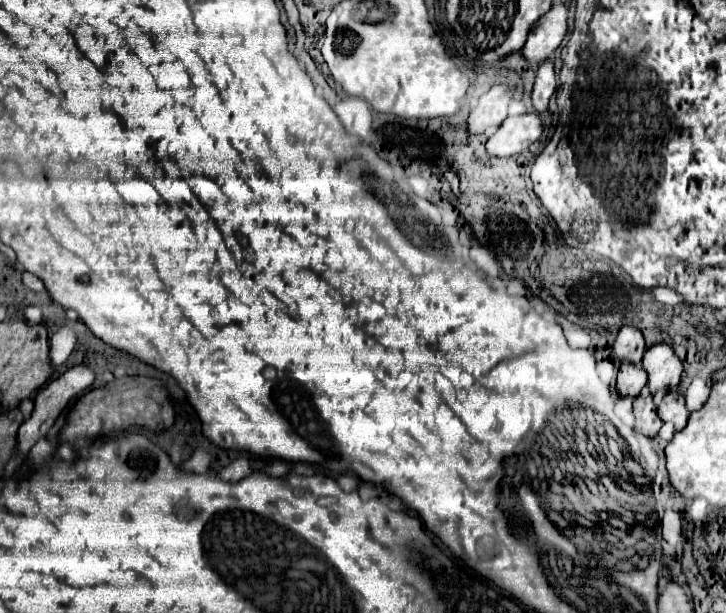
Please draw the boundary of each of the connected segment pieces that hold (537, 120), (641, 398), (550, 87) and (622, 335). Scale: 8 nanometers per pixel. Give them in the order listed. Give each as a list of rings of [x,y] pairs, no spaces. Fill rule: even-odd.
[[[524,113],[508,117],[498,131],[486,141],[486,151],[494,157],[510,157],[528,149],[542,135],[542,117]]]
[[[644,389],[636,399],[634,399],[634,427],[638,433],[646,437],[656,437],[662,423],[656,415],[656,405],[652,401],[652,395],[648,389]]]
[[[546,61],[538,67],[536,73],[536,83],[534,83],[534,91],[532,91],[532,101],[534,101],[534,109],[538,113],[544,113],[548,109],[548,101],[552,97],[552,93],[556,91],[556,73],[554,73],[554,63]]]
[[[622,327],[612,345],[614,357],[626,363],[640,365],[644,351],[646,351],[646,345],[644,345],[642,333],[636,327]]]

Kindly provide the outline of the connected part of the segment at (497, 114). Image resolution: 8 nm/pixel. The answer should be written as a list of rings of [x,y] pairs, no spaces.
[[[494,85],[488,93],[484,93],[478,105],[468,115],[468,133],[470,135],[484,135],[494,131],[504,119],[508,109],[510,95],[506,85]]]

